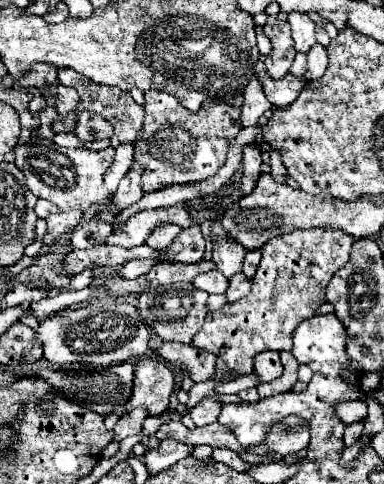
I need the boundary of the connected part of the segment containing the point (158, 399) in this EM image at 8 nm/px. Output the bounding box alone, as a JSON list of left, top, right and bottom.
[125,357,173,415]

